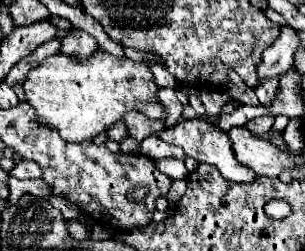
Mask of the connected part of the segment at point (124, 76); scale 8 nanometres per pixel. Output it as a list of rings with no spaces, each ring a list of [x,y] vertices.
[[[99,49],[87,61],[73,61],[63,53],[47,57],[35,67],[25,83],[25,101],[35,109],[37,123],[55,129],[65,143],[91,141],[111,123],[119,121],[125,111],[141,111],[151,119],[163,117],[163,107],[157,101],[157,85],[145,63],[135,63],[127,57],[119,59]]]

